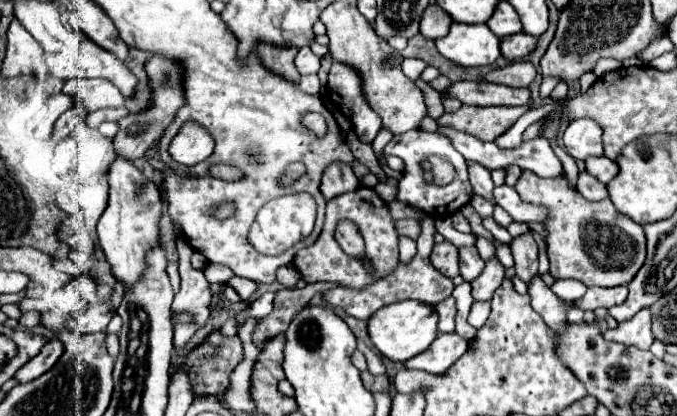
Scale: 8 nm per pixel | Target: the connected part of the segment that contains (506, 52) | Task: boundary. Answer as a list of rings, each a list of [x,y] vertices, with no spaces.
[[[517,33],[517,35],[509,35],[509,37],[501,39],[503,57],[507,57],[509,61],[525,59],[535,47],[537,47],[537,39],[527,33]]]

